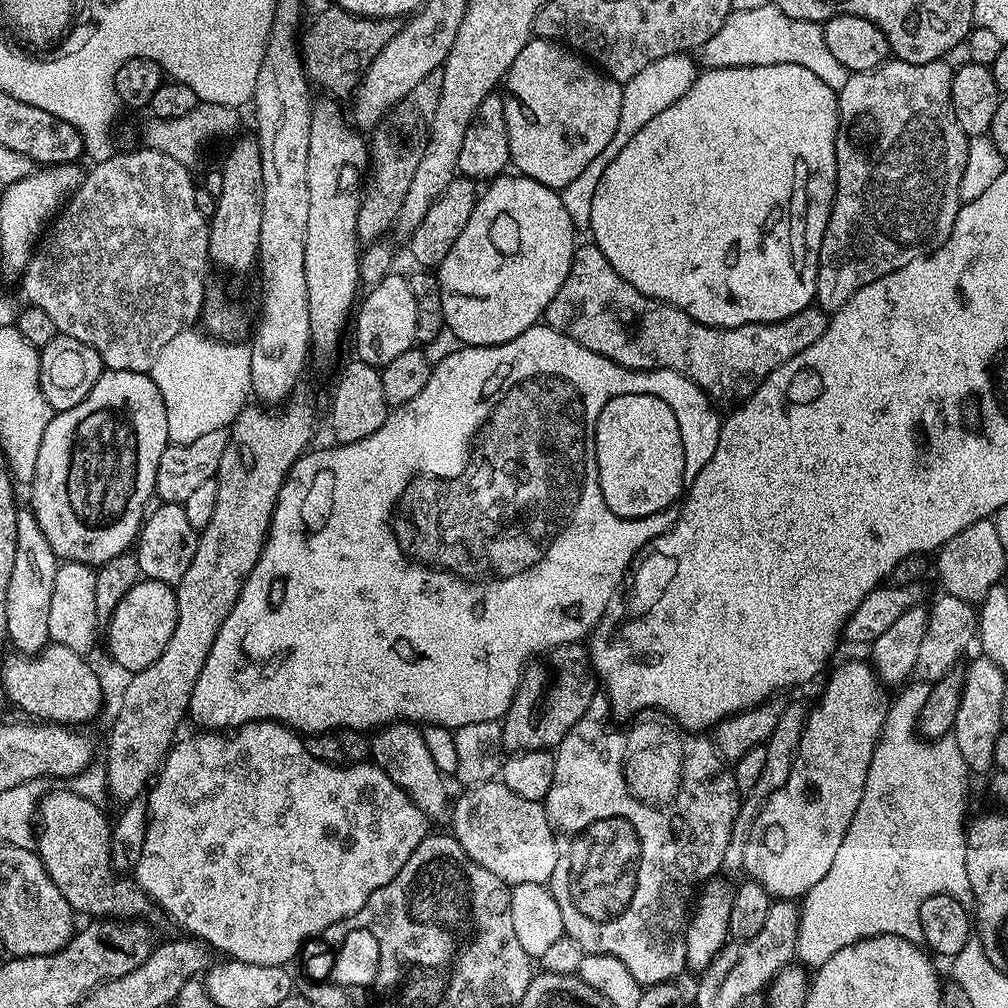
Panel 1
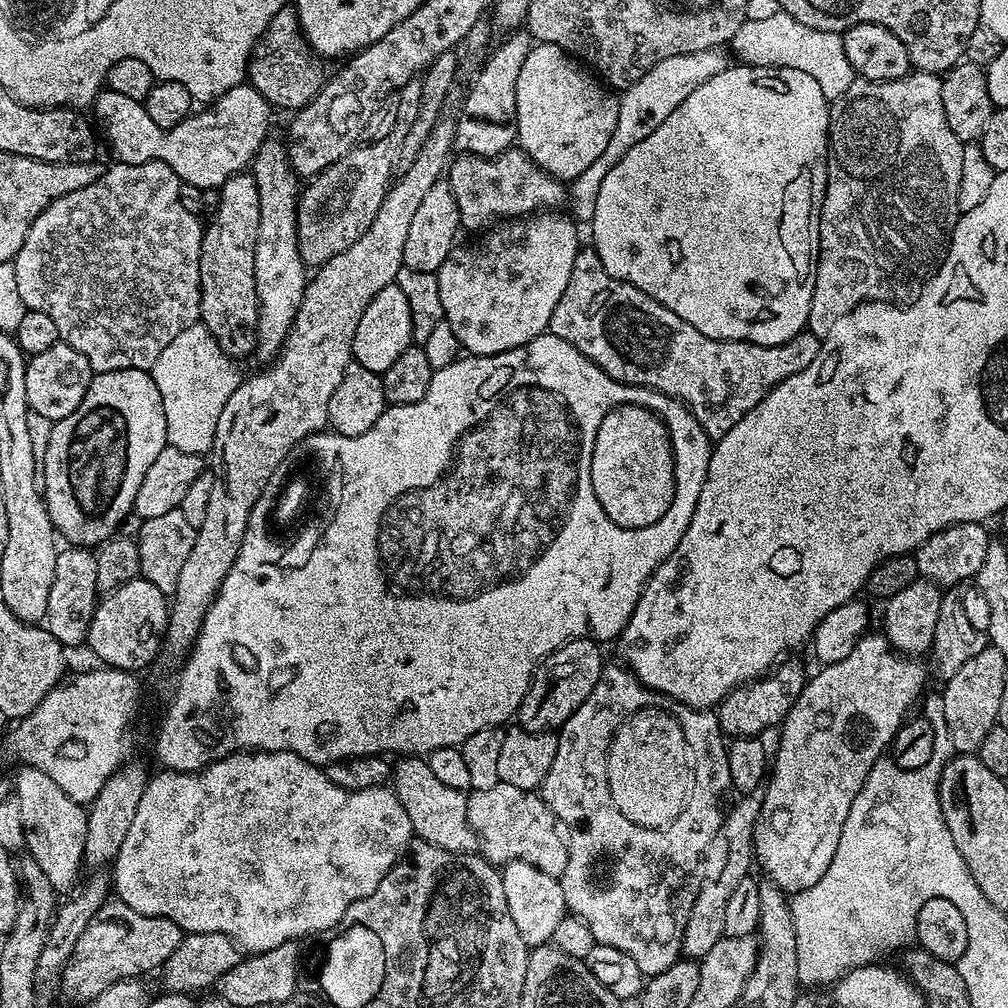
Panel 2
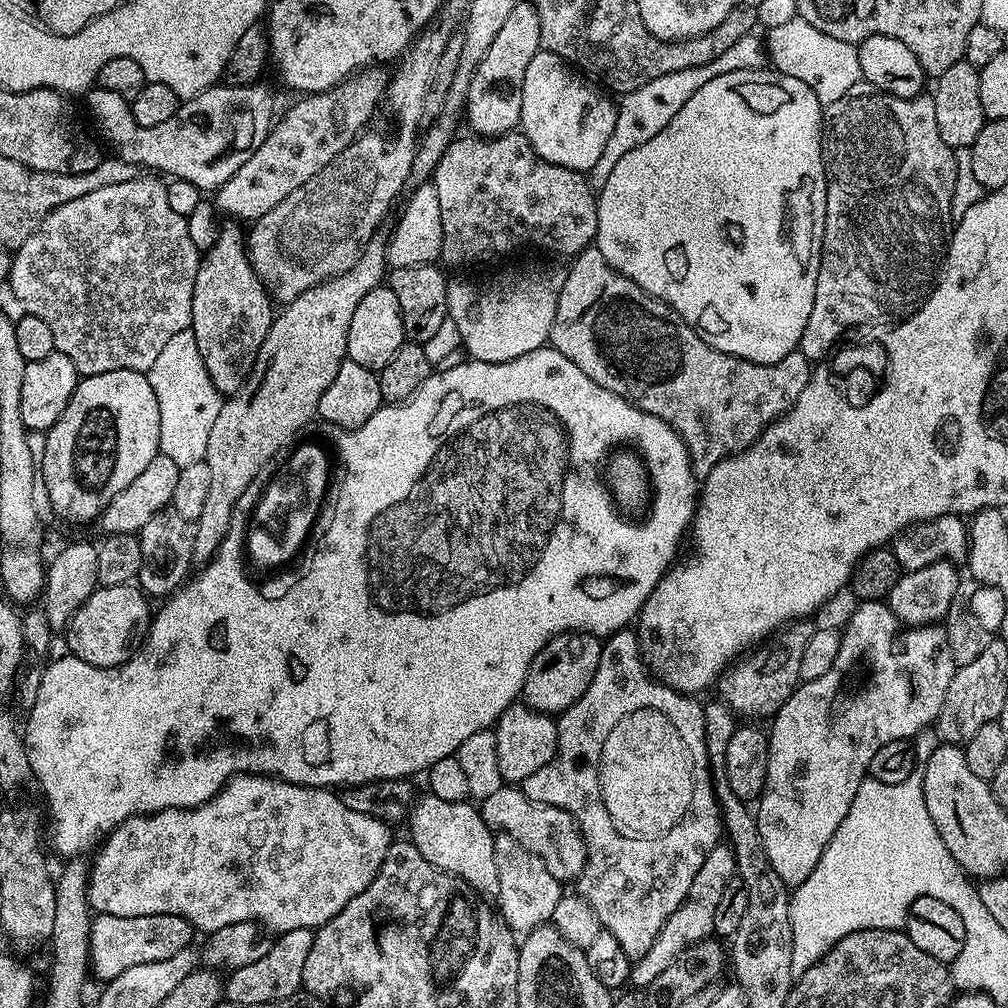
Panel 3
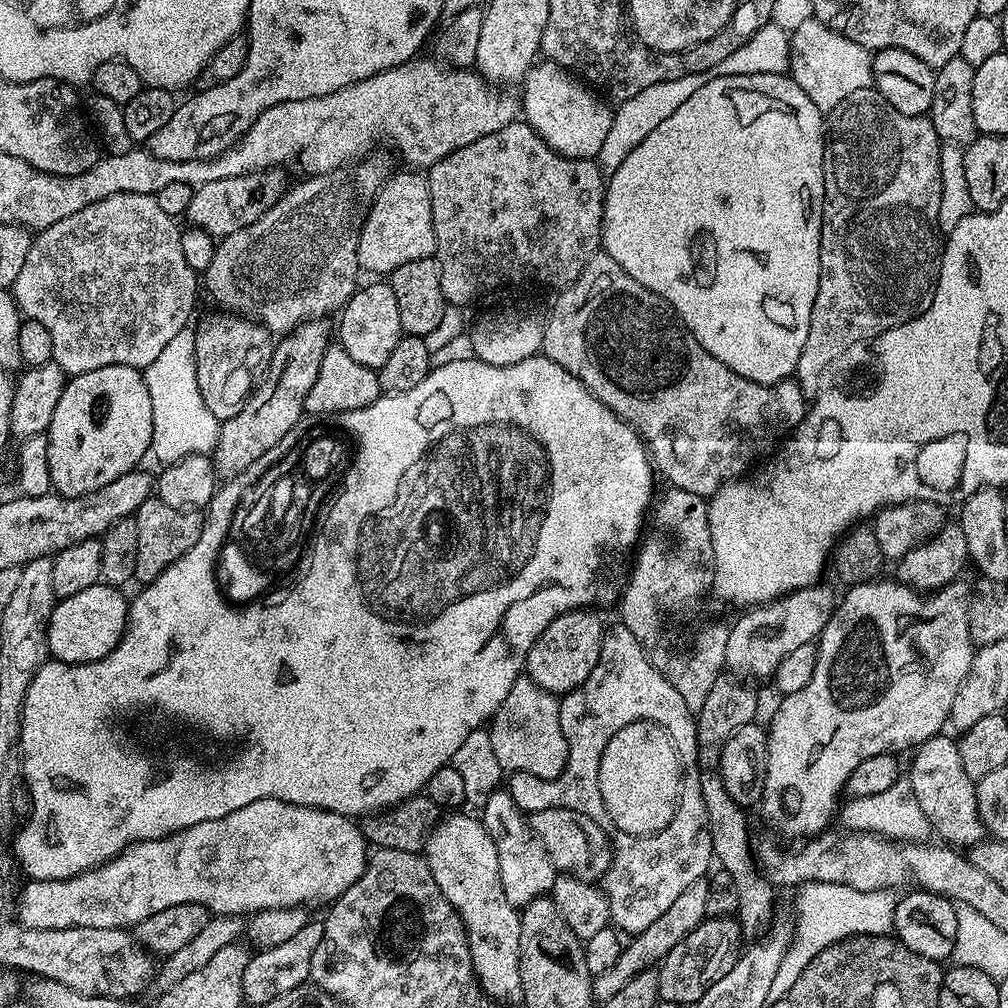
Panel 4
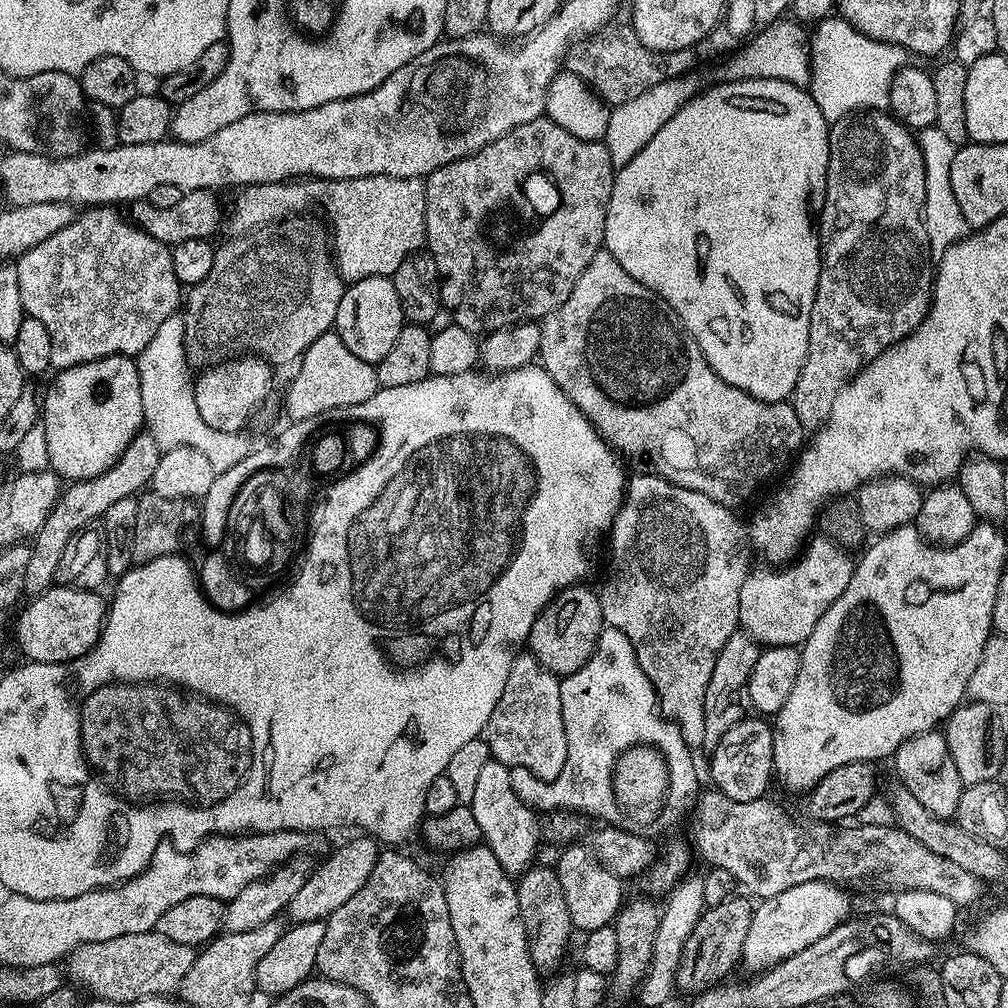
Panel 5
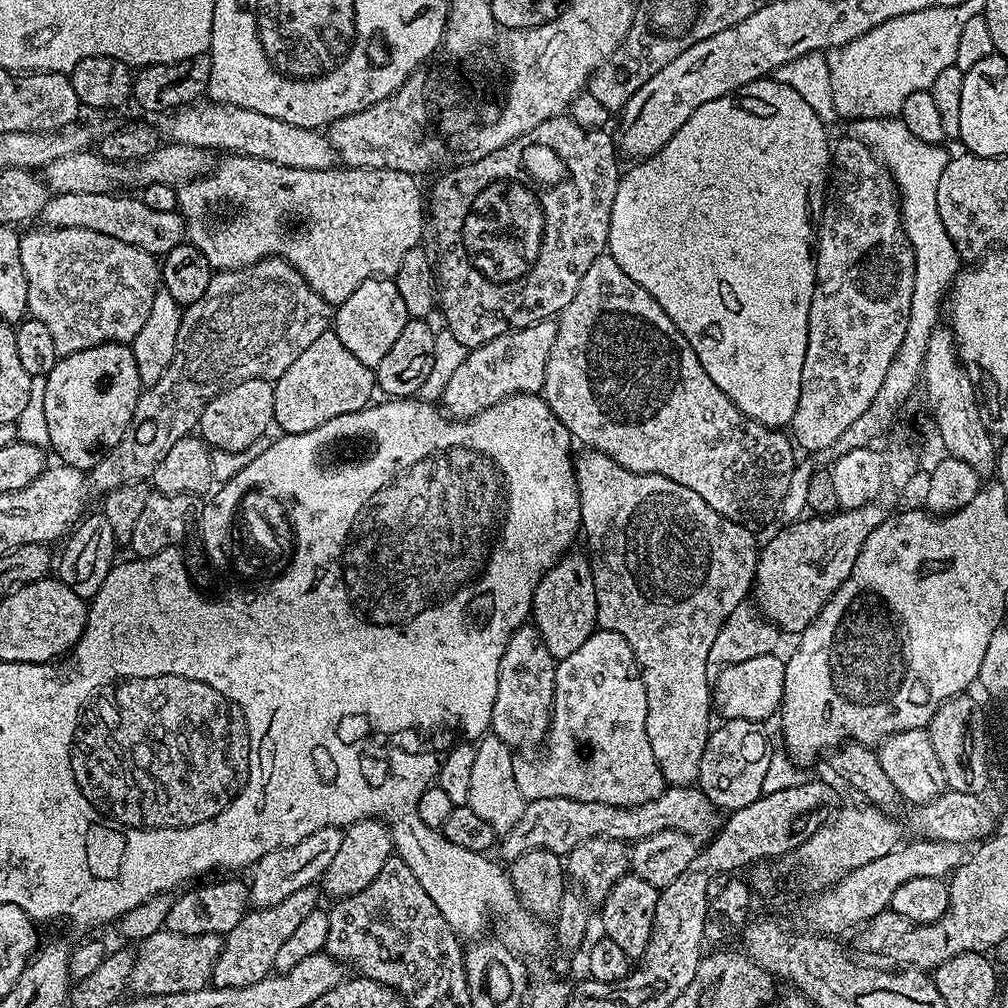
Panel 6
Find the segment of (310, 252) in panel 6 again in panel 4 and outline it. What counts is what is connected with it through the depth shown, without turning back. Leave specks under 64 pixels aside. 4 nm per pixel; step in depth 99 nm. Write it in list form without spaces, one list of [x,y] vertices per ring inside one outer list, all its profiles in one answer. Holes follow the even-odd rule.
[[[404,170],[397,176],[389,175],[380,193],[368,207],[368,217],[358,238],[358,262],[367,272],[391,274],[405,262],[436,255],[434,221],[431,218],[430,186],[428,177],[420,170]]]

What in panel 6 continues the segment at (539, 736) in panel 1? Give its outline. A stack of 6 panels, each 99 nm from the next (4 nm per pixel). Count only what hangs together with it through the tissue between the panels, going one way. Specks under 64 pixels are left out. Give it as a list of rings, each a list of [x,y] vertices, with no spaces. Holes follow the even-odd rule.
[[[584,554],[572,555],[565,555],[541,578],[532,599],[530,613],[531,623],[539,630],[542,642],[546,642],[546,650],[550,650],[550,654],[558,662],[574,654],[574,650],[584,648],[598,628],[594,578],[588,557]]]

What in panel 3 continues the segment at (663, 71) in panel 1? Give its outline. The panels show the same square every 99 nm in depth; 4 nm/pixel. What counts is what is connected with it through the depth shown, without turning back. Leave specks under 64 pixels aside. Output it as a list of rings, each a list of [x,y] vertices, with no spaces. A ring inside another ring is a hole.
[[[749,34],[738,38],[734,46],[729,46],[724,53],[718,54],[714,62],[706,66],[690,66],[686,70],[674,70],[674,74],[662,74],[654,78],[654,82],[646,82],[646,86],[638,86],[638,90],[625,92],[619,97],[616,109],[616,121],[614,122],[614,134],[610,134],[610,142],[606,142],[606,150],[602,150],[602,155],[598,162],[594,162],[591,172],[587,173],[588,183],[593,189],[600,189],[610,178],[610,173],[614,171],[614,166],[622,158],[622,154],[630,154],[634,146],[642,146],[642,142],[650,142],[658,130],[663,130],[666,122],[686,106],[686,101],[698,91],[701,86],[706,86],[710,78],[718,74],[730,74],[734,70],[754,70],[763,68],[766,64],[766,44],[760,40],[756,34]]]

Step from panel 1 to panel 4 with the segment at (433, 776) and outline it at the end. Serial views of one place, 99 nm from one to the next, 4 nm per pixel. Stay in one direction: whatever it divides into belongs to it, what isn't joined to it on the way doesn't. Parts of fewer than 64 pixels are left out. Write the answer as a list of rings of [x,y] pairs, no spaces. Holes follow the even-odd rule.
[[[456,810],[437,820],[436,825],[432,827],[432,831],[428,834],[428,839],[424,841],[422,855],[424,861],[430,866],[430,874],[434,874],[434,882],[438,882],[438,890],[442,890],[442,894],[450,902],[450,906],[454,906],[454,910],[460,916],[460,921],[464,923],[464,929],[468,935],[468,949],[472,959],[472,969],[476,979],[480,982],[480,987],[483,988],[484,993],[497,1002],[505,1000],[506,1003],[512,1004],[516,1000],[517,1003],[523,1001],[524,998],[522,994],[522,978],[520,977],[520,912],[506,898],[506,894],[502,894],[502,878],[498,874],[498,850],[494,850],[494,842],[490,838],[490,834],[486,834],[483,823],[477,817],[475,820],[472,816],[463,816],[464,814],[463,811]]]

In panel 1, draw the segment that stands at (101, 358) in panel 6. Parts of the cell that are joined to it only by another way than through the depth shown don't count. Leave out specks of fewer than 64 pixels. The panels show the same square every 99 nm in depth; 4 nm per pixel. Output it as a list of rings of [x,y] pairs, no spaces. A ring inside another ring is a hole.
[[[105,370],[78,406],[53,415],[42,434],[42,446],[38,446],[30,507],[56,557],[64,562],[73,560],[99,566],[135,545],[149,507],[148,499],[153,499],[156,490],[158,462],[169,443],[166,406],[162,394],[158,394],[158,386],[154,386],[146,372]]]

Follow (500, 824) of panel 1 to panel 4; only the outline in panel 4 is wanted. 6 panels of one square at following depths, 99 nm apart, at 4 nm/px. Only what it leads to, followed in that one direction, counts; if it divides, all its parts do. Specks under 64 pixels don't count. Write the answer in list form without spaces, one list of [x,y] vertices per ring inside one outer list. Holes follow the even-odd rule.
[[[551,808],[531,813],[527,822],[542,842],[542,846],[546,846],[546,854],[550,854],[557,873],[593,882],[599,881],[606,874],[612,861],[612,842],[609,833],[602,826],[598,826],[594,818],[578,814],[578,810]]]

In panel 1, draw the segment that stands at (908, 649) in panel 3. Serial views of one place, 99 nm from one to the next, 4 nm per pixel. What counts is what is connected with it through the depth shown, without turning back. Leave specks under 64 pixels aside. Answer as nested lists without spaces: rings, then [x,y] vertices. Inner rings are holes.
[[[852,660],[849,664],[844,664],[828,680],[828,685],[824,688],[824,693],[820,696],[820,701],[810,708],[807,713],[807,720],[801,733],[800,748],[797,750],[796,760],[790,770],[790,776],[786,779],[786,784],[778,789],[769,800],[762,806],[752,828],[746,835],[744,844],[744,868],[751,879],[757,880],[765,888],[768,895],[777,900],[796,900],[803,898],[810,889],[818,886],[822,878],[826,878],[826,870],[830,870],[830,865],[834,863],[834,857],[838,854],[838,846],[842,846],[842,838],[846,838],[846,830],[850,830],[850,822],[854,818],[854,810],[858,810],[858,802],[862,802],[862,790],[866,790],[866,774],[870,770],[870,762],[874,758],[874,750],[878,738],[882,734],[882,726],[886,722],[890,696],[887,696],[885,685],[881,684],[880,677],[876,674],[876,669],[871,663],[860,660]]]

